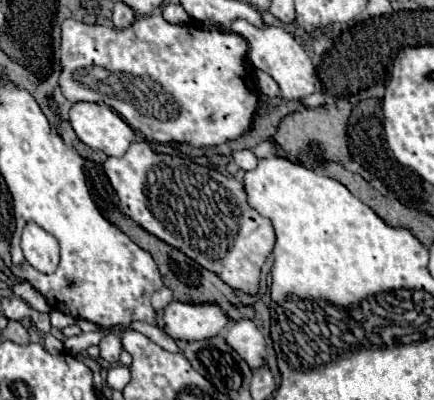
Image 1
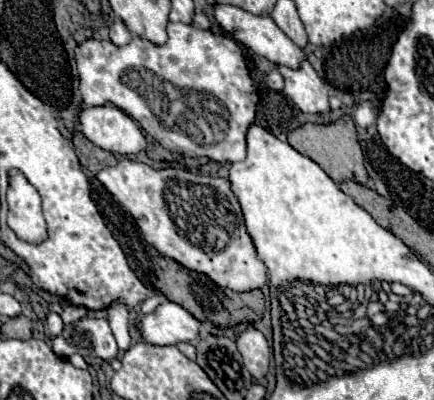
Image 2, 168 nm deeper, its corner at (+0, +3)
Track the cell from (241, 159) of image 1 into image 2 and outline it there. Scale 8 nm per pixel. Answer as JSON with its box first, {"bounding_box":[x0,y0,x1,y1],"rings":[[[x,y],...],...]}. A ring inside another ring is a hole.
{"bounding_box":[75,22,259,162],"rings":[[[169,22],[167,24],[167,34],[169,34],[169,38],[167,38],[167,42],[163,46],[155,46],[153,42],[147,42],[147,38],[139,38],[139,36],[133,36],[131,42],[125,44],[125,46],[117,46],[111,40],[97,40],[97,38],[87,38],[87,40],[77,42],[77,46],[75,46],[75,62],[77,62],[77,72],[79,72],[79,90],[81,90],[85,106],[101,106],[105,102],[115,104],[127,116],[137,120],[139,126],[151,138],[155,138],[163,148],[167,148],[171,152],[179,152],[183,156],[207,156],[207,158],[211,158],[215,162],[239,162],[239,160],[243,160],[247,156],[247,130],[249,130],[249,126],[255,120],[255,110],[257,110],[259,95],[254,81],[249,76],[249,69],[241,46],[229,36],[213,34],[211,30],[201,30],[201,28],[195,28],[191,24],[181,24],[181,22]]]}

